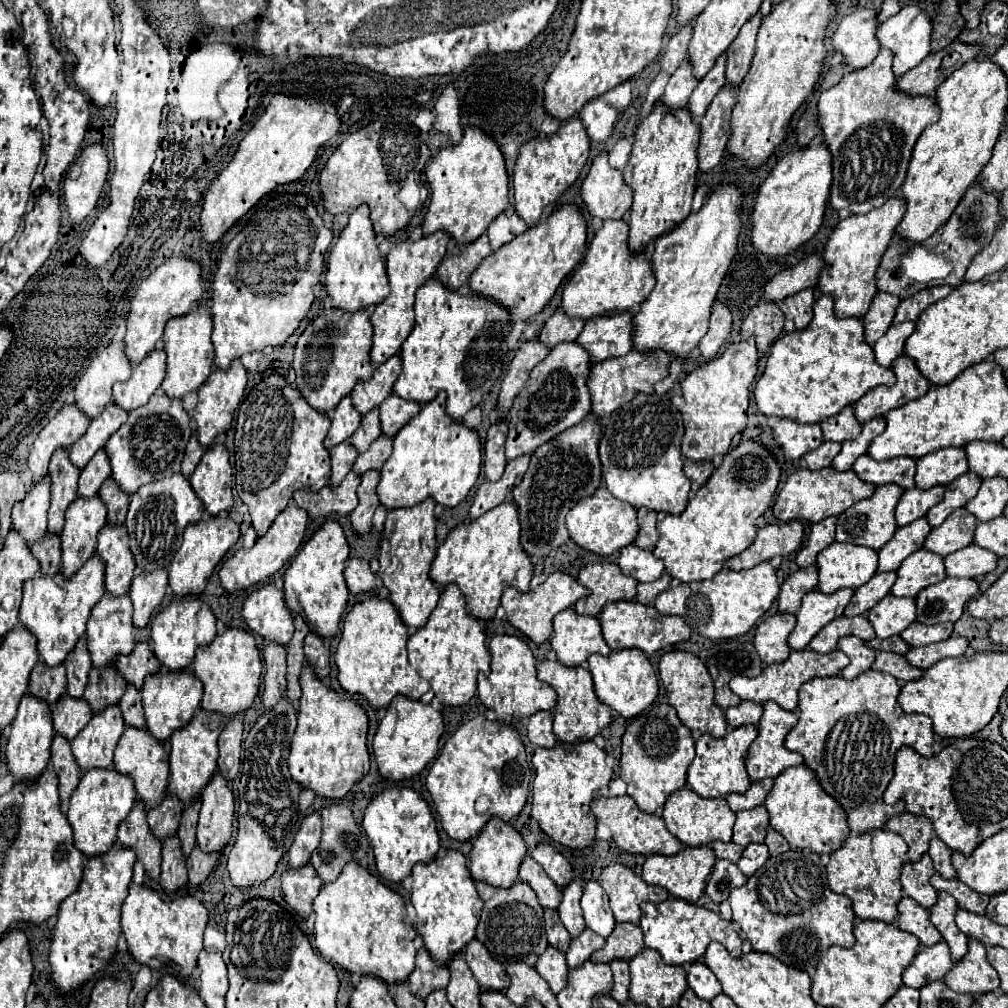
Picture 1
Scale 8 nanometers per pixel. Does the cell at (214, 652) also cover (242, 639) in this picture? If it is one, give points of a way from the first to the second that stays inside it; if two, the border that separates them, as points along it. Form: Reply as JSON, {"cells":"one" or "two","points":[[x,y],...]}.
{"cells":"one","points":[[233,632]]}

